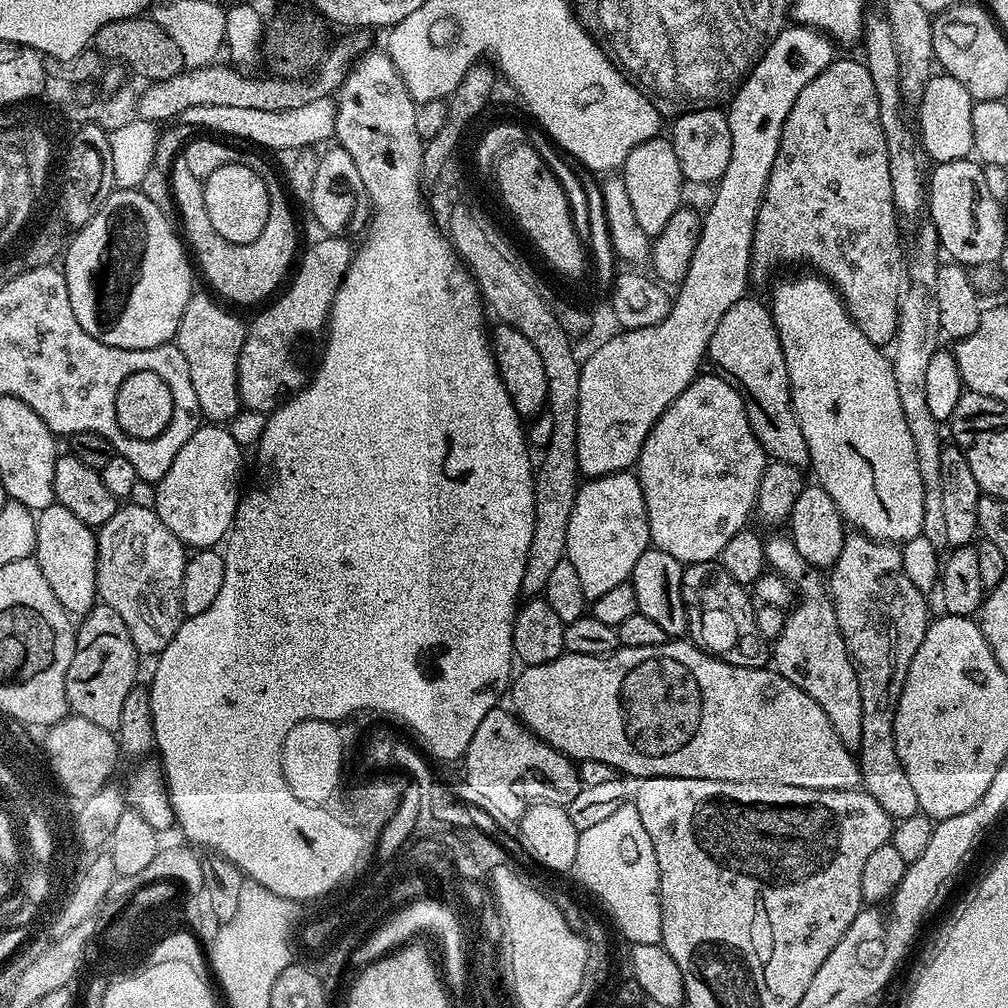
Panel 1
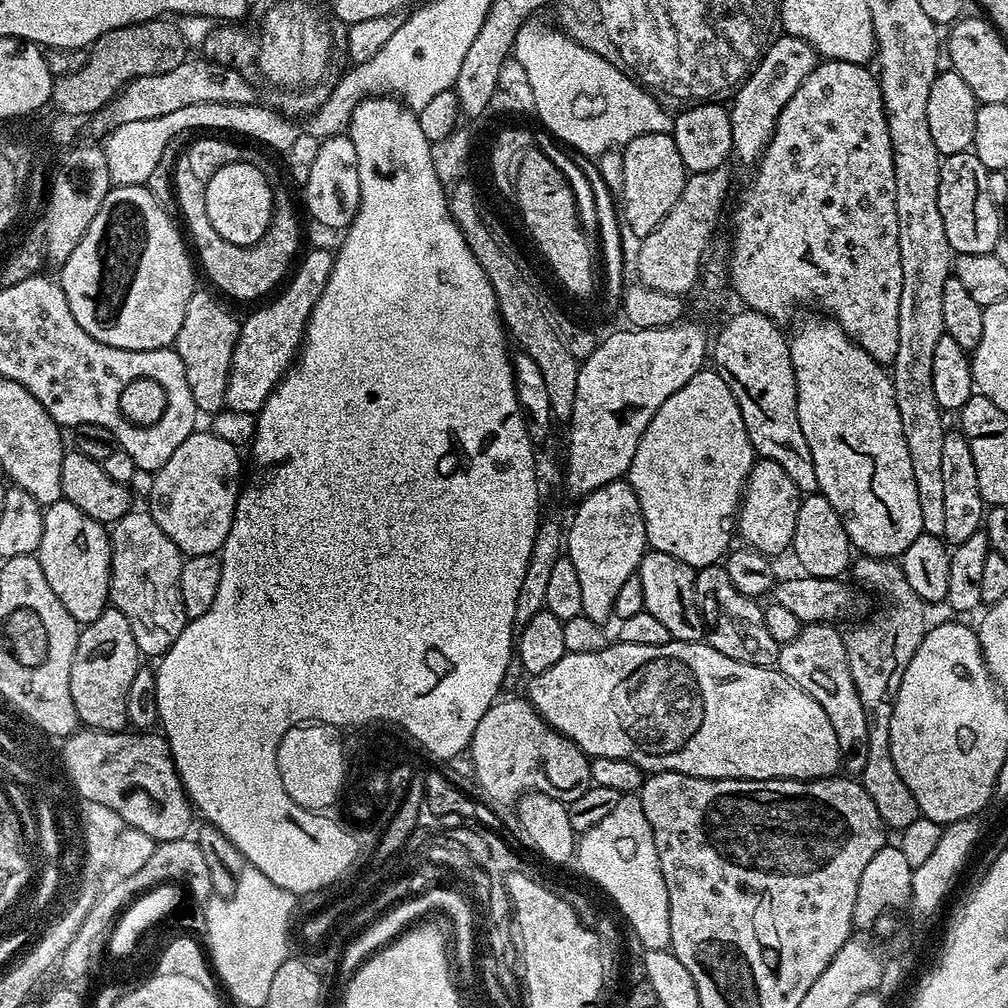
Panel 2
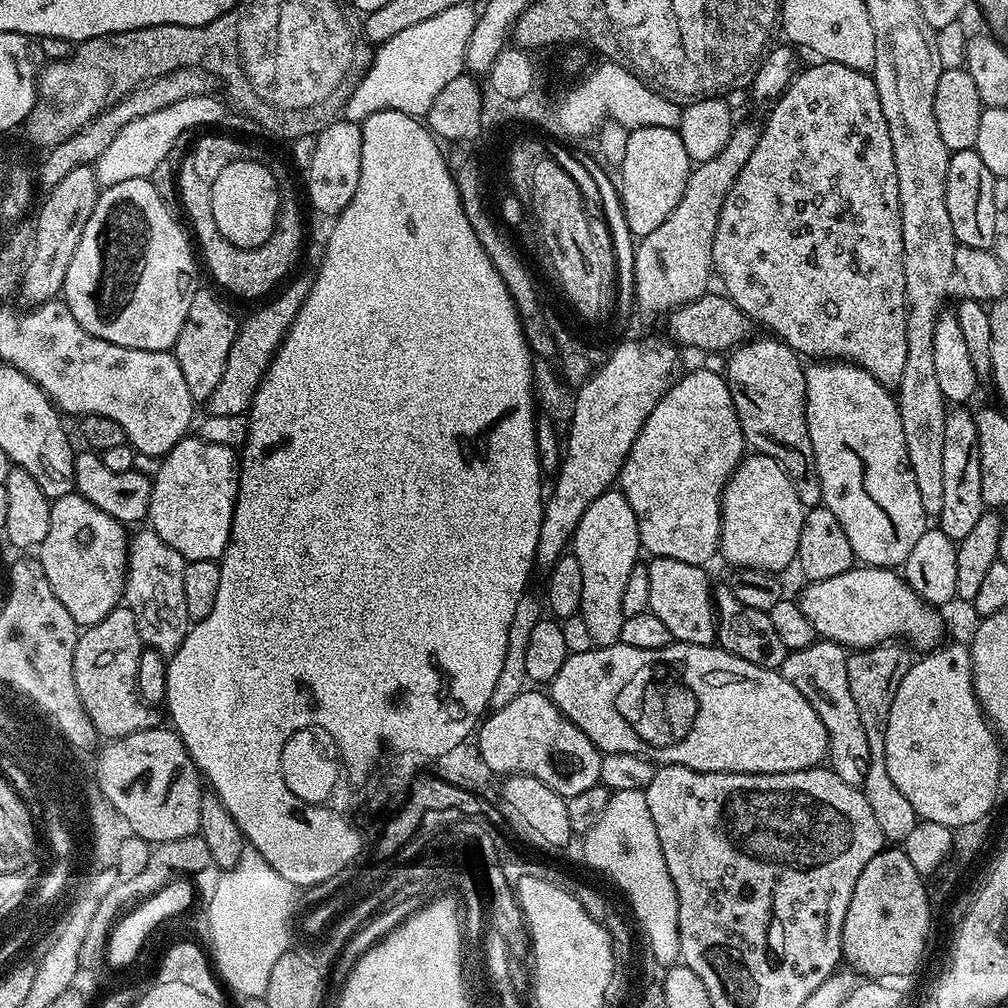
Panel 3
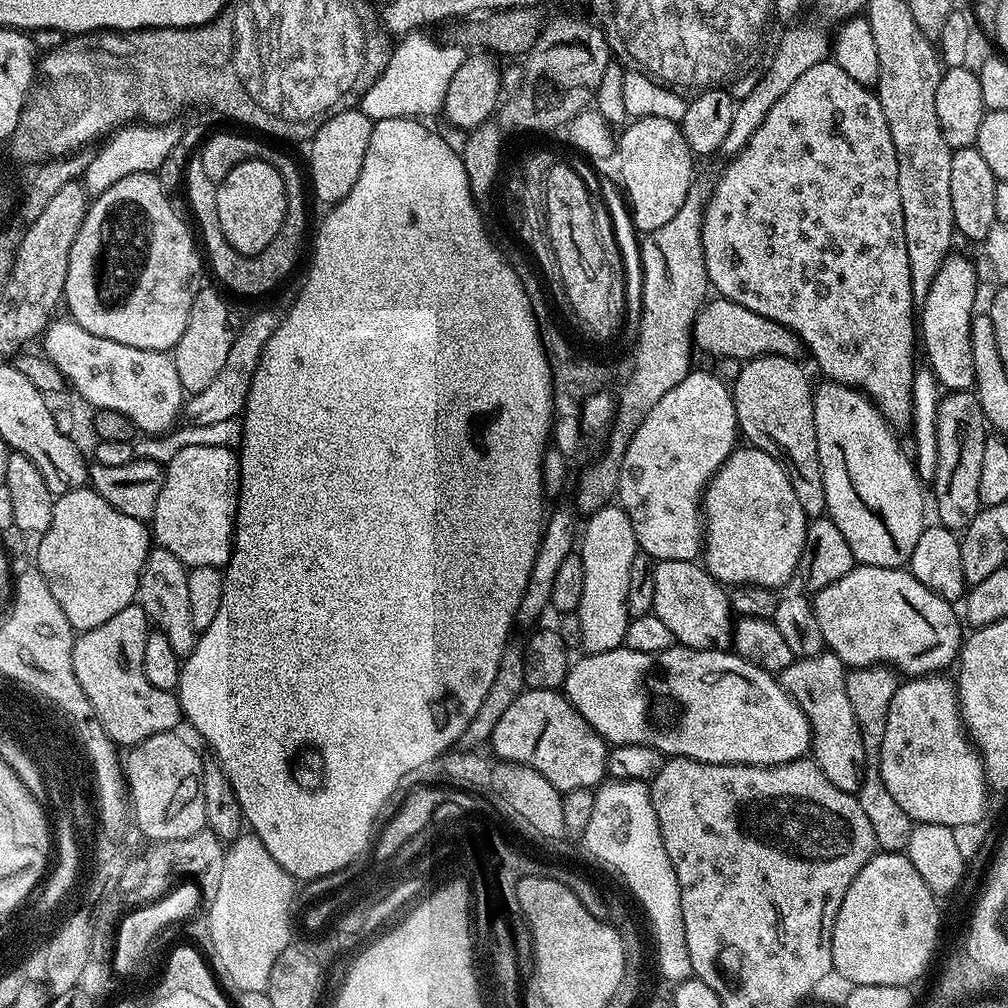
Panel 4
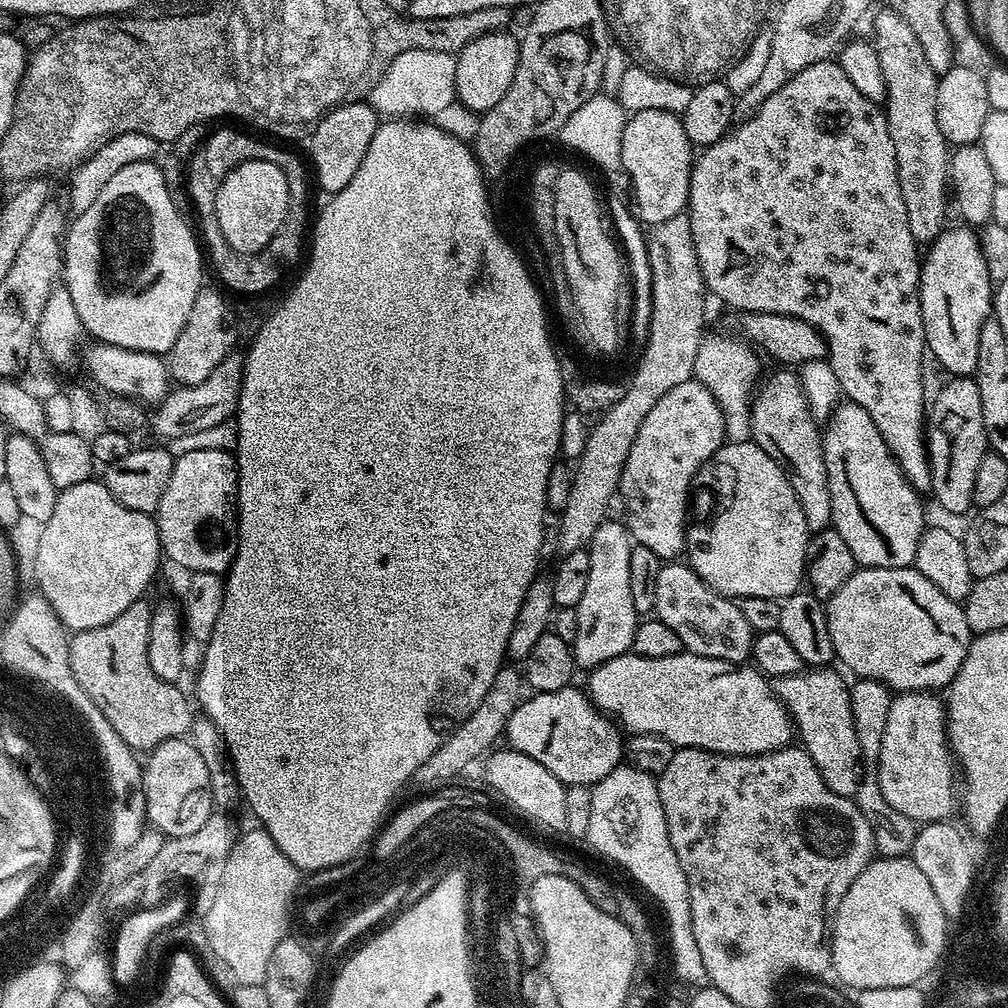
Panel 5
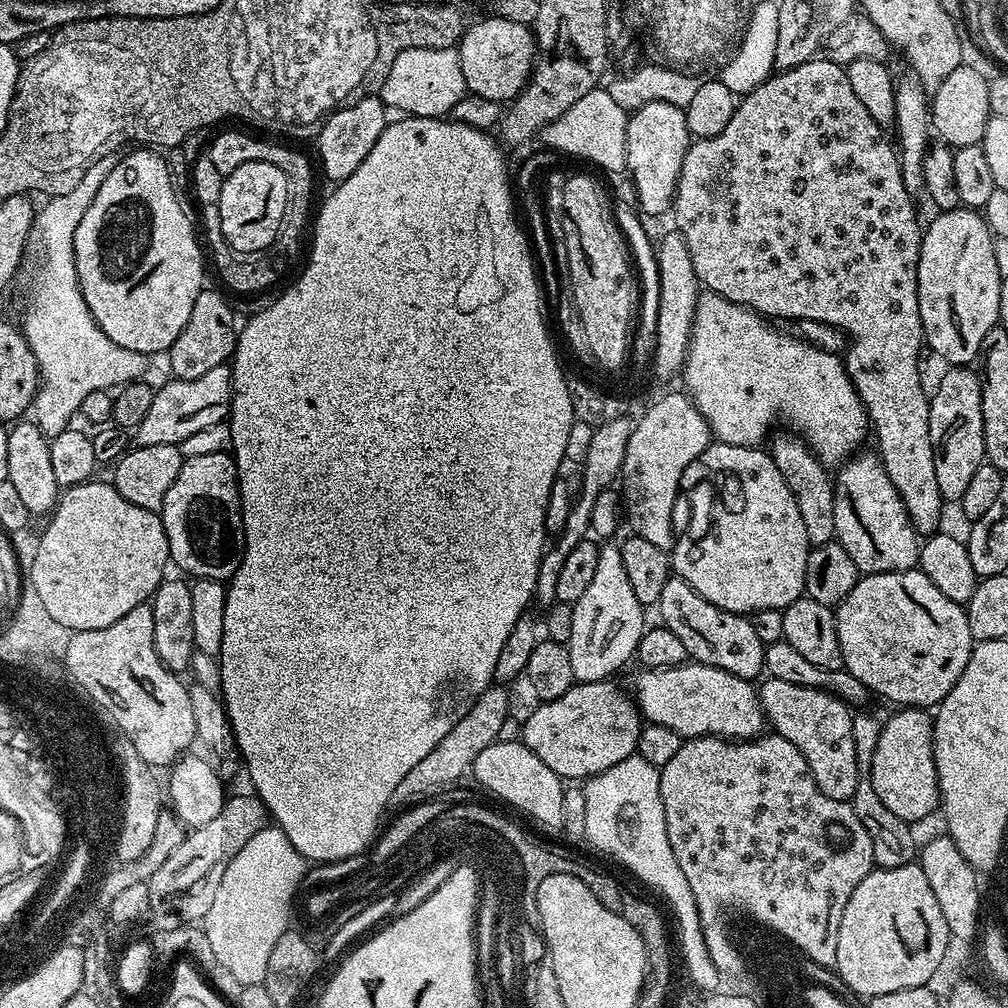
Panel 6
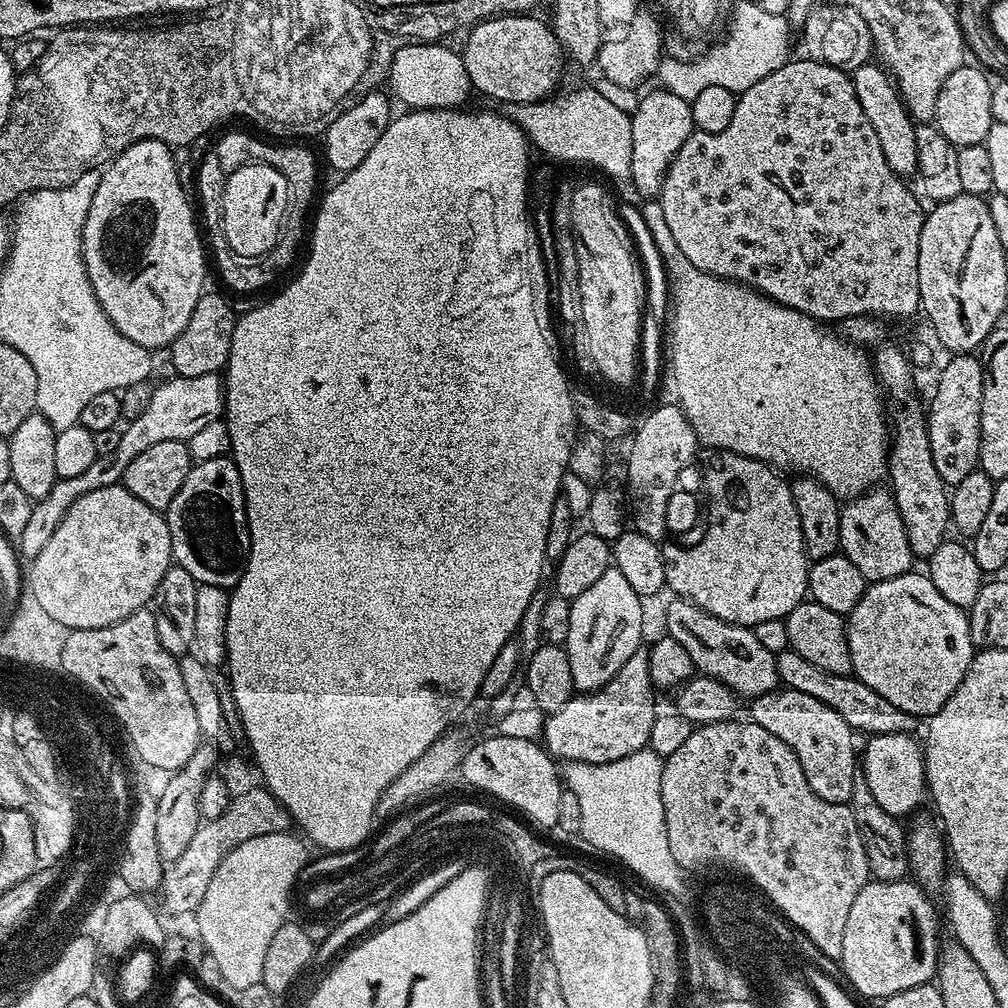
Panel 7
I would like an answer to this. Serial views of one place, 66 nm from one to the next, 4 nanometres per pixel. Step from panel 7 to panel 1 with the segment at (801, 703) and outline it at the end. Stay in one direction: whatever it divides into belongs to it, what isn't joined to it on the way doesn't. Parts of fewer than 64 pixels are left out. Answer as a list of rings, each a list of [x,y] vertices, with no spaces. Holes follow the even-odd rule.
[[[769,535],[765,539],[764,558],[769,569],[779,572],[785,580],[794,585],[799,599],[787,613],[782,634],[774,641],[774,647],[770,652],[771,663],[775,671],[781,672],[791,684],[801,688],[807,696],[814,698],[814,702],[818,702],[818,706],[822,706],[826,718],[830,718],[830,726],[834,726],[838,738],[842,738],[842,746],[853,750],[859,749],[862,742],[862,694],[858,690],[858,678],[850,654],[846,650],[842,630],[838,630],[838,618],[832,605],[832,597],[826,591],[821,573],[808,564],[806,558],[802,558],[798,546],[794,546],[791,535],[783,535],[772,537]]]

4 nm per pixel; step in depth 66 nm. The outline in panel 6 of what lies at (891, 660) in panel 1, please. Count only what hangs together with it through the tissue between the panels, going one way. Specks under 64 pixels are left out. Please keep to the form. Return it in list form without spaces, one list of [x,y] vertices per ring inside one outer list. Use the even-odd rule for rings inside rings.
[[[860,710],[852,717],[852,729],[854,730],[854,754],[858,762],[858,786],[854,786],[854,794],[850,801],[854,814],[866,826],[866,834],[870,834],[870,846],[872,847],[872,863],[877,868],[893,868],[894,866],[906,866],[913,863],[918,856],[918,840],[912,833],[913,825],[907,820],[898,818],[898,814],[891,812],[882,798],[874,791],[872,785],[872,759],[874,758],[874,746],[878,746],[878,734],[882,727],[881,717],[871,716],[870,713]]]

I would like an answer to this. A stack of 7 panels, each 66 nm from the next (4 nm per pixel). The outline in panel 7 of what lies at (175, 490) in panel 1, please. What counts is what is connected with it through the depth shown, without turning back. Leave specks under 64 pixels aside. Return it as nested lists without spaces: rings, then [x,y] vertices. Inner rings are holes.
[[[231,455],[193,463],[190,474],[186,474],[186,482],[182,482],[182,490],[174,494],[174,502],[170,502],[166,509],[166,519],[170,530],[172,558],[182,566],[182,570],[190,570],[197,584],[209,584],[229,590],[236,587],[246,570],[250,554],[250,530],[242,490],[242,474],[238,474],[238,466],[232,461]]]

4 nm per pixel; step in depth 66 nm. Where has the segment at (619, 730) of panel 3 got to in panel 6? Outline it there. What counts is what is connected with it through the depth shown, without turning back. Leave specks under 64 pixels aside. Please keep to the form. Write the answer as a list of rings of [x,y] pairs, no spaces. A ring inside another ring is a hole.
[[[685,662],[673,668],[649,668],[636,680],[634,699],[641,717],[649,724],[666,726],[682,738],[722,736],[725,740],[750,740],[765,731],[764,712],[760,709],[760,693],[751,680],[743,680],[721,668]]]

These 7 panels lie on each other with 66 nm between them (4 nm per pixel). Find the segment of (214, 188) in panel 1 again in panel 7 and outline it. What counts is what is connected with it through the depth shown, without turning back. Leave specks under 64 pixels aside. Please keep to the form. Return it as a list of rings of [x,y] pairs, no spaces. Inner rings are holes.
[[[247,164],[228,172],[224,191],[224,232],[229,248],[237,256],[265,256],[280,238],[288,210],[288,180],[269,164]]]

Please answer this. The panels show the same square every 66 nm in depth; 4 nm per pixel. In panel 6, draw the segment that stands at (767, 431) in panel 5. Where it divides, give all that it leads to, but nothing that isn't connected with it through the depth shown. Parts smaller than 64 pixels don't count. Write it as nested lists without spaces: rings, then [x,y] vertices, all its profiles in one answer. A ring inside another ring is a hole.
[[[796,434],[771,437],[770,451],[774,458],[774,466],[782,470],[782,478],[786,478],[786,486],[790,486],[790,494],[794,494],[794,502],[798,502],[798,514],[802,514],[802,526],[806,526],[806,538],[809,545],[830,544],[836,539],[834,526],[834,498],[836,486],[829,469],[813,454],[811,448]]]

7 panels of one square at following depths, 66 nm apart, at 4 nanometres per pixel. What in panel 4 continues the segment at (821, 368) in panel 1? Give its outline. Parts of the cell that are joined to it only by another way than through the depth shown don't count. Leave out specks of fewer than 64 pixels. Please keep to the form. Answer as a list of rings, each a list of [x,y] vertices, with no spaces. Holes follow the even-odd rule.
[[[824,382],[821,388],[819,385],[815,389],[812,405],[814,406],[814,430],[818,438],[818,458],[822,466],[822,482],[826,486],[826,515],[828,519],[834,522],[834,526],[838,526],[838,530],[842,530],[842,538],[846,538],[846,543],[849,544],[857,565],[869,564],[879,568],[904,568],[909,558],[914,554],[914,545],[918,543],[918,538],[923,534],[926,527],[926,521],[924,521],[925,485],[916,474],[913,457],[909,455],[906,448],[900,445],[900,440],[896,437],[899,436],[897,429],[888,423],[887,418],[878,410],[876,403],[865,396],[860,389],[852,388],[848,384]]]

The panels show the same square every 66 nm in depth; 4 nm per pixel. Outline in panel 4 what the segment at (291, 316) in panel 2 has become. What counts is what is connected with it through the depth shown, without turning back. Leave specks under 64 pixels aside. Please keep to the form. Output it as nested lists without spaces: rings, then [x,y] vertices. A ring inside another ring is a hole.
[[[256,312],[244,325],[239,325],[234,346],[230,346],[230,355],[226,358],[221,372],[214,377],[214,382],[210,382],[206,390],[193,392],[187,397],[182,416],[188,424],[206,426],[209,422],[222,422],[225,418],[237,418],[243,413],[246,398],[250,394],[250,382],[254,378],[254,370],[277,323],[278,316],[274,313]]]

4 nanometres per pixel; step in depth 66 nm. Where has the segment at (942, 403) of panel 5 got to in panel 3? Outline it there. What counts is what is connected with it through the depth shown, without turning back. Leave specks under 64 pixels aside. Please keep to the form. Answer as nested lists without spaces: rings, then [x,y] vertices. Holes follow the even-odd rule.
[[[964,406],[951,409],[946,418],[946,443],[942,445],[942,479],[943,501],[938,517],[938,527],[941,532],[952,540],[966,538],[978,518],[986,511],[982,502],[982,470],[978,458],[978,426],[976,417]]]

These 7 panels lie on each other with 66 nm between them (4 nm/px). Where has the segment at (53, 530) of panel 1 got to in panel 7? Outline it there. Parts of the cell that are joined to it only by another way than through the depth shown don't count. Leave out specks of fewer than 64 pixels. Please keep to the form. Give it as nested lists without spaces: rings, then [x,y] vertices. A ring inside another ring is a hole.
[[[118,483],[82,494],[82,498],[70,506],[50,542],[42,546],[38,555],[31,557],[28,570],[31,589],[39,605],[55,622],[62,622],[68,629],[101,628],[134,614],[140,608],[148,608],[153,603],[158,582],[162,582],[162,574],[166,574],[173,563],[167,519],[146,506],[142,498],[134,498],[123,483]]]

